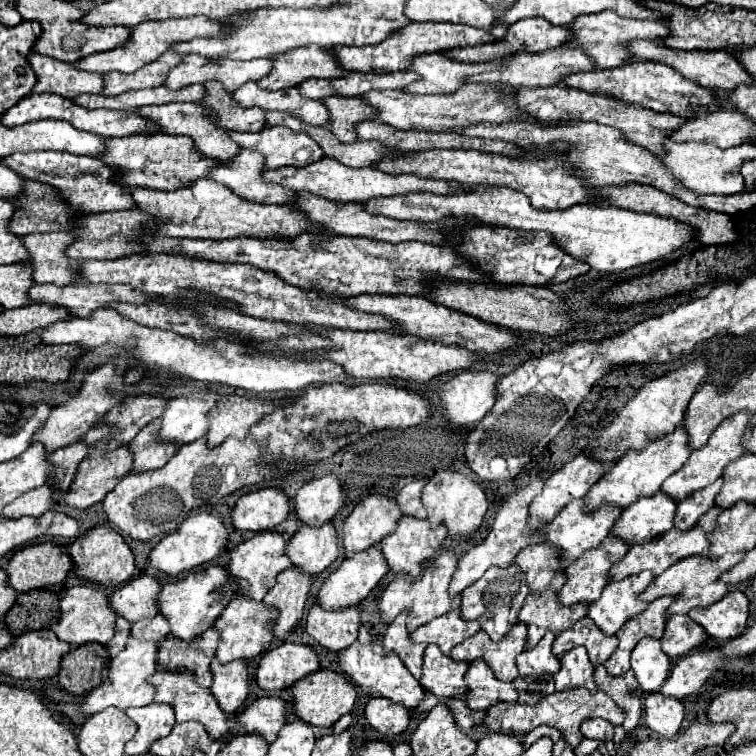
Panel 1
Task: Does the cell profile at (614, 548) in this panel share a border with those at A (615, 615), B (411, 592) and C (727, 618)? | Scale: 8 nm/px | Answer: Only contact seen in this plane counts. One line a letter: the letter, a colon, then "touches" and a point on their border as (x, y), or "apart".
A: touches (601, 594)
B: apart
C: apart

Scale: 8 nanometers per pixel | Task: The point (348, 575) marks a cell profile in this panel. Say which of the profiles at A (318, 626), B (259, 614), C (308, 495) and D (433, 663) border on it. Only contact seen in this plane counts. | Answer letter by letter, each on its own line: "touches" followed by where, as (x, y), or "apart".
A: touches (335, 608)
B: apart
C: apart
D: apart

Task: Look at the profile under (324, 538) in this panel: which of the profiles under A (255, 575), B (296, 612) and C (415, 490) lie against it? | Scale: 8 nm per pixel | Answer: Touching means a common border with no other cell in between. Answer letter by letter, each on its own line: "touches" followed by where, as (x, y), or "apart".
A: touches (287, 554)
B: touches (301, 569)
C: apart

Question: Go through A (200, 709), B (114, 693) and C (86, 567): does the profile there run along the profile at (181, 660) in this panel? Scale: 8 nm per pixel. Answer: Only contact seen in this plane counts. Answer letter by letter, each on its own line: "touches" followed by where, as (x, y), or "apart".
A: touches (191, 671)
B: touches (157, 656)
C: apart

